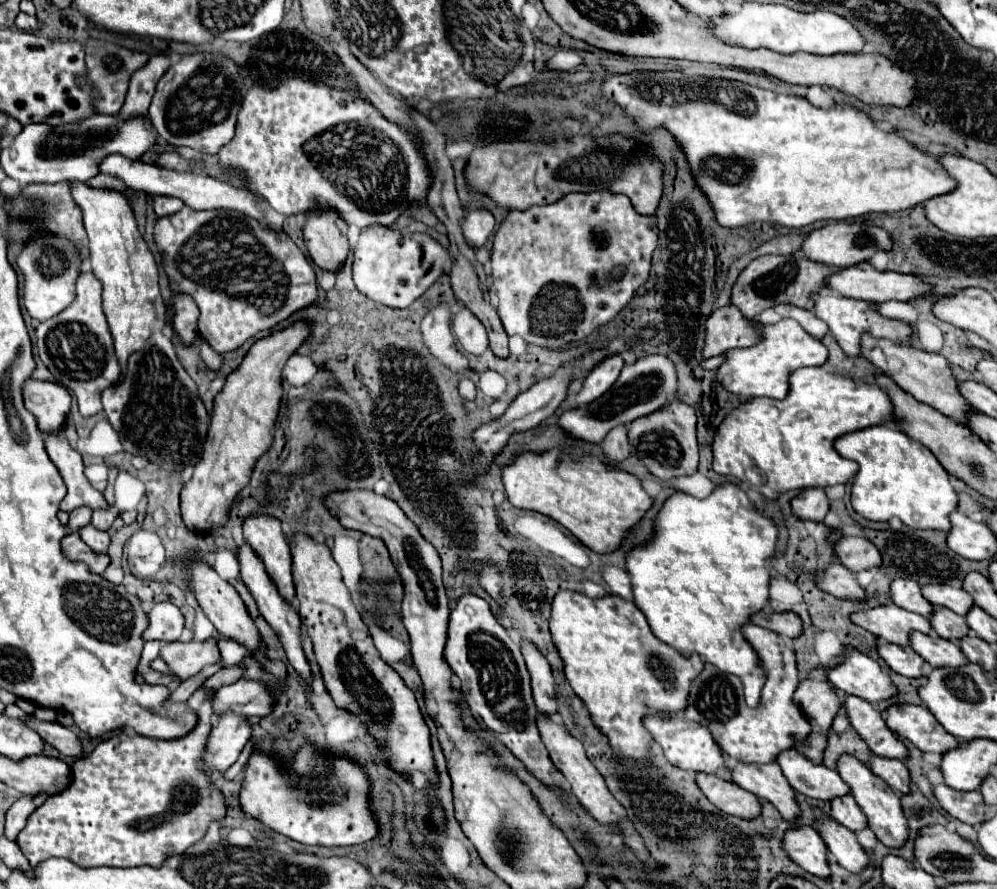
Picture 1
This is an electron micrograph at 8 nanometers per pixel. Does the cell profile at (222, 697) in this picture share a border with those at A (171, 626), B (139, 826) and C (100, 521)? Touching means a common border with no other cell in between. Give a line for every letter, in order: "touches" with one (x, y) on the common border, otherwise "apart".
A: apart
B: touches (210, 704)
C: apart

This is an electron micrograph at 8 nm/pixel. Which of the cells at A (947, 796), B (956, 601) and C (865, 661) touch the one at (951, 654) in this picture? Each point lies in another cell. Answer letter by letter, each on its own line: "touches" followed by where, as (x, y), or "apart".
A: apart
B: apart
C: apart

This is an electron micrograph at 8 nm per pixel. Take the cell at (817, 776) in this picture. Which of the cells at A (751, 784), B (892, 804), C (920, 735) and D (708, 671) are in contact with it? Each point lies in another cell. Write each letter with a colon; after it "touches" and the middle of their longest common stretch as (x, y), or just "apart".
A: touches (784, 776)
B: touches (843, 780)
C: apart
D: touches (783, 750)

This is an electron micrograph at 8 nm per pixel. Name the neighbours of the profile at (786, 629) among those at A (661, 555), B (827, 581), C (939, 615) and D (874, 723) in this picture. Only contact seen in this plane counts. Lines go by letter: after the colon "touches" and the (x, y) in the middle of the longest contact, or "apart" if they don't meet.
A: touches (754, 613)
B: apart
C: apart
D: apart

